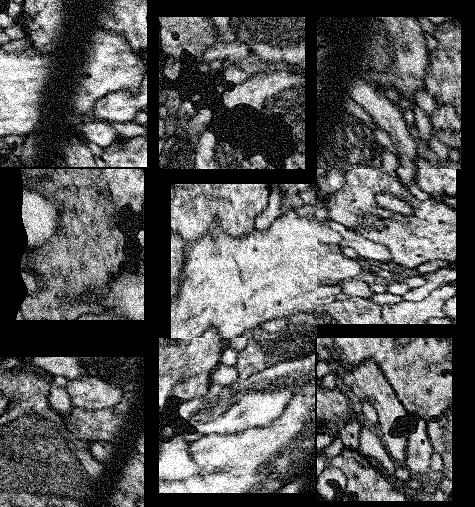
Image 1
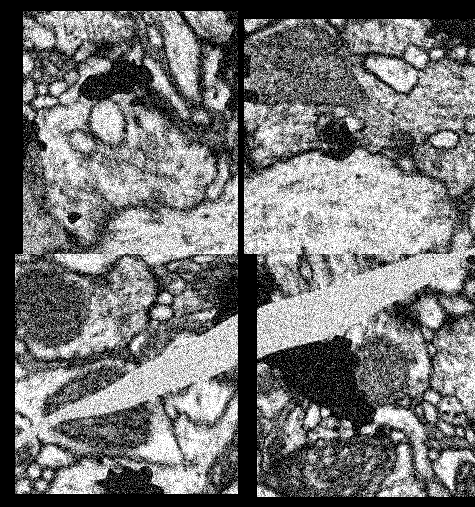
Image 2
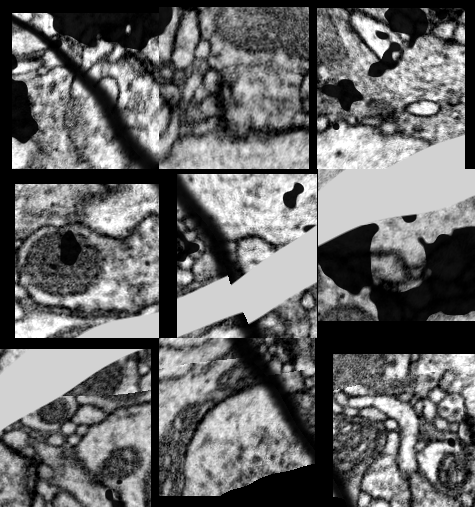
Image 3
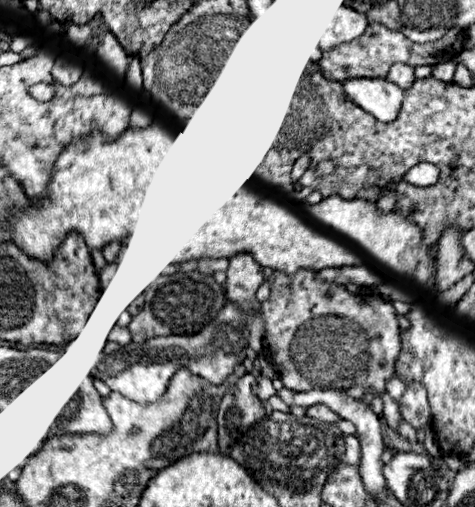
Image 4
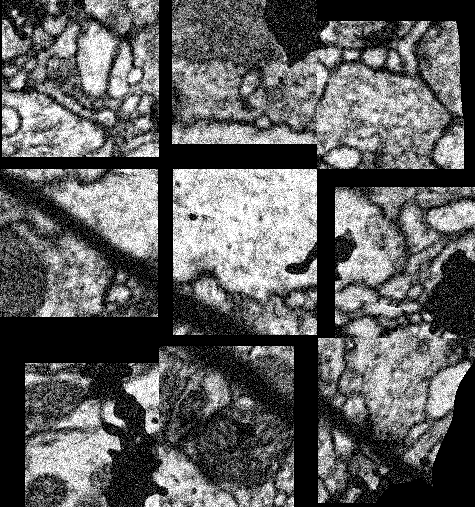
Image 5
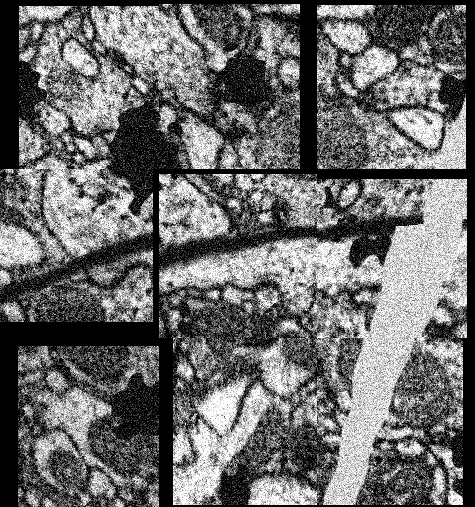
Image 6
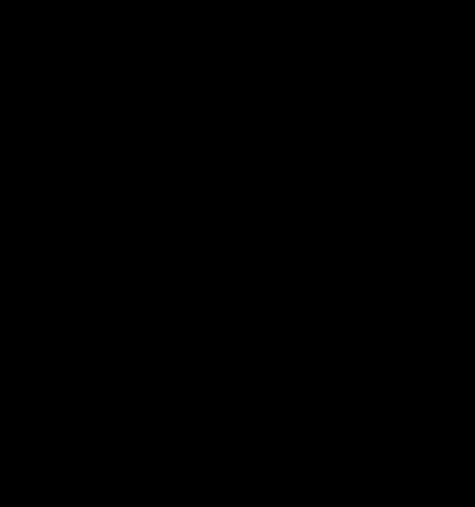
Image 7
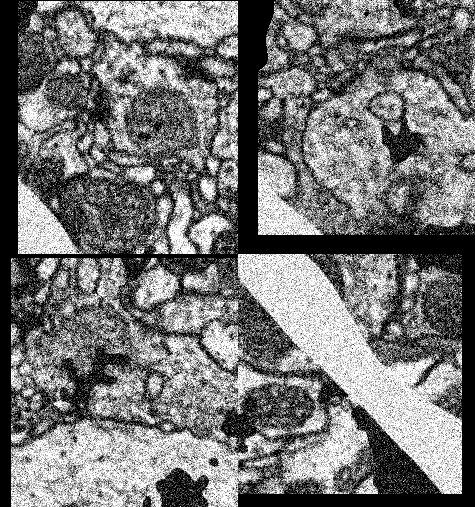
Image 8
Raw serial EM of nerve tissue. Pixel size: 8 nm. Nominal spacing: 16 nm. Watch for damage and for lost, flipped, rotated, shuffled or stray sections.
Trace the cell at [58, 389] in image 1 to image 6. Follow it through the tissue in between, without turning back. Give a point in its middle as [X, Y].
[344, 82]

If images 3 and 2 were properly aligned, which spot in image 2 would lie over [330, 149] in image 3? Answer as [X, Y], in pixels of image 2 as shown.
[350, 169]

